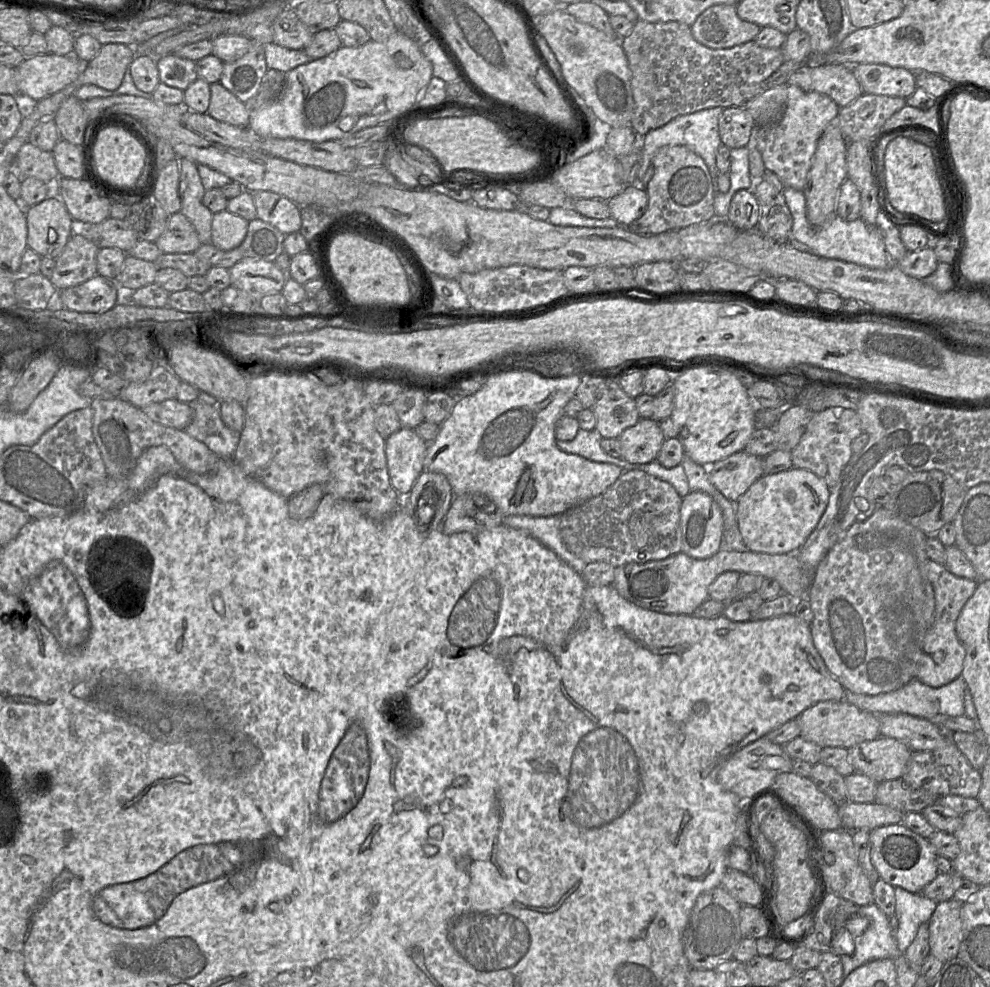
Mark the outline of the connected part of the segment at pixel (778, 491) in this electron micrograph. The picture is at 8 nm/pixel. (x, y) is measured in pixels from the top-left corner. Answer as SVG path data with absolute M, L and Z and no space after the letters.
M792 467L762 475L736 502L738 529L747 549L767 554L795 553L823 515L830 497L826 482L809 470Z

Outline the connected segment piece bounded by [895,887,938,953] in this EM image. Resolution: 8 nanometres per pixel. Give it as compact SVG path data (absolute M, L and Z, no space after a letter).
M895 887L895 916L898 929L895 933L900 953L903 953L914 940L922 923L929 922L938 902L921 893L912 893Z

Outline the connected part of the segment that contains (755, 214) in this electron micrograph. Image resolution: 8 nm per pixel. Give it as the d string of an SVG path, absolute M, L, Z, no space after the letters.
M752 190L737 191L730 204L728 221L741 231L752 231L758 226L760 207Z

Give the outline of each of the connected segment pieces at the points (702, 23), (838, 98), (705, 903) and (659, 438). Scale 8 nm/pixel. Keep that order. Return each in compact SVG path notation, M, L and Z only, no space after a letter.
M717 4L704 10L692 24L696 41L712 49L731 48L752 41L761 27L742 20L736 6Z
M839 63L815 67L804 65L789 76L786 85L825 94L840 108L849 105L863 94L853 67Z
M721 886L698 896L682 933L684 953L691 969L714 970L720 963L733 958L734 950L743 938L740 930L741 908L742 904Z
M640 418L618 437L623 459L632 464L647 464L654 460L665 440L659 422Z

